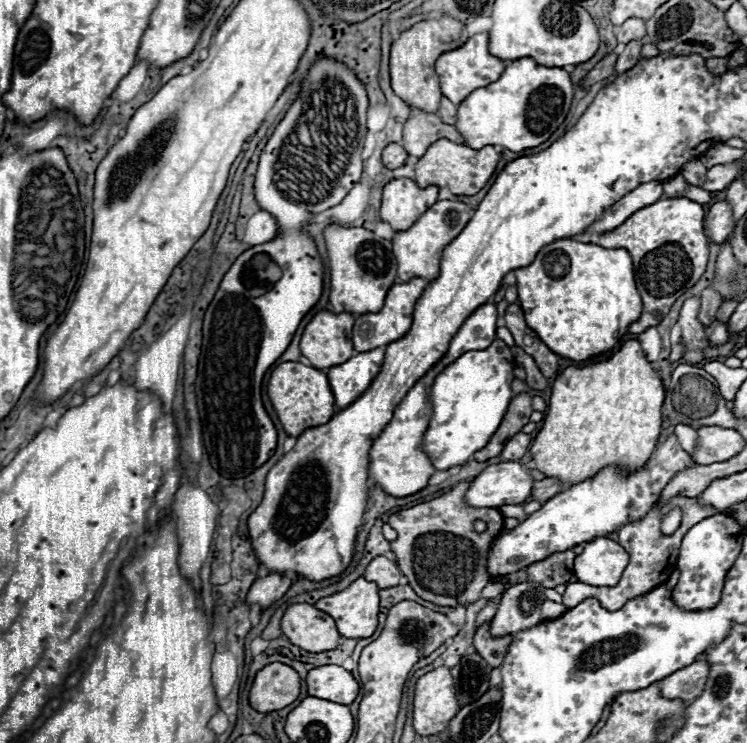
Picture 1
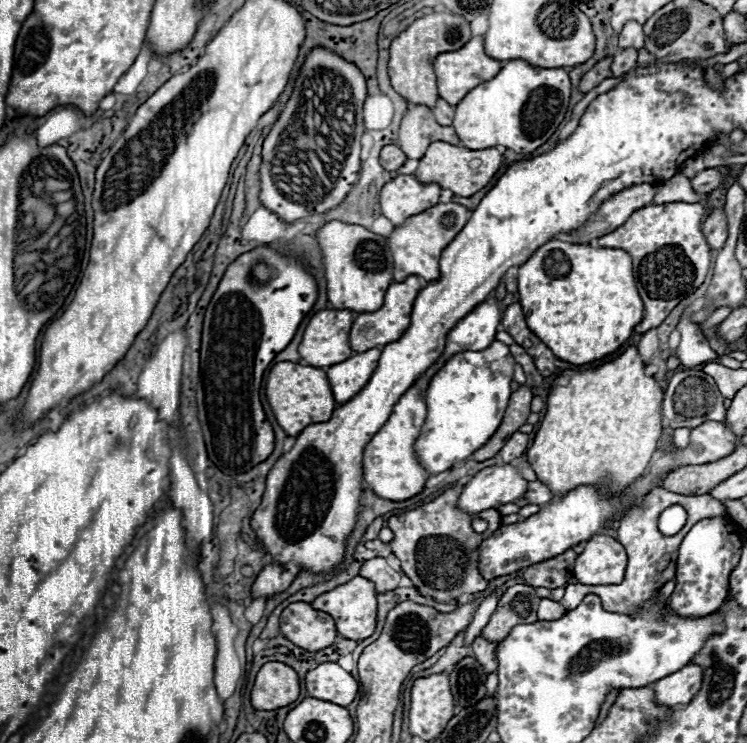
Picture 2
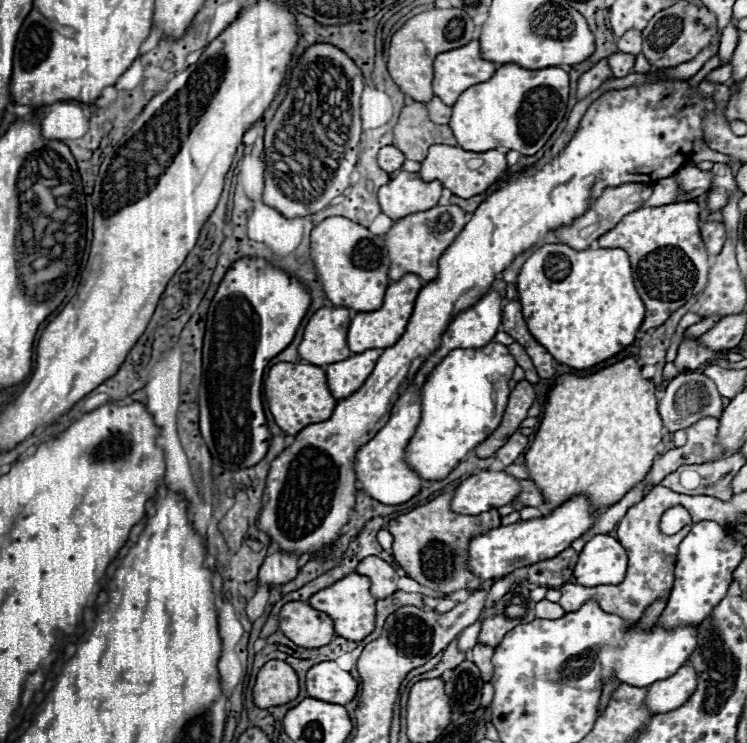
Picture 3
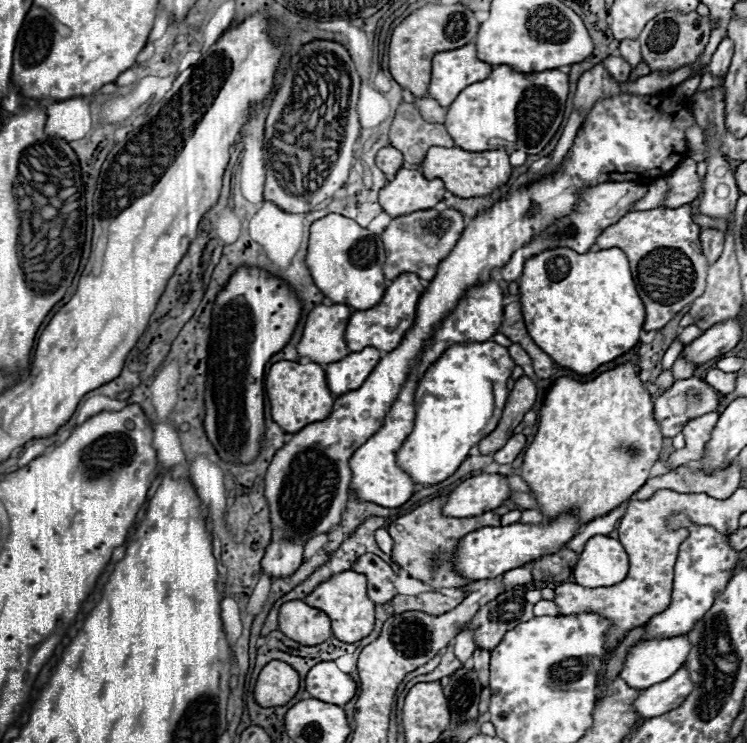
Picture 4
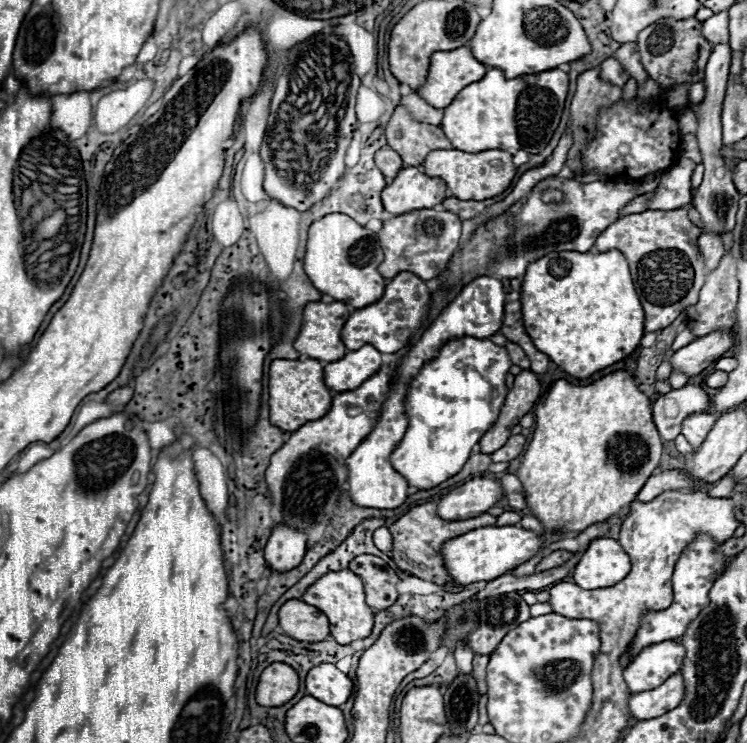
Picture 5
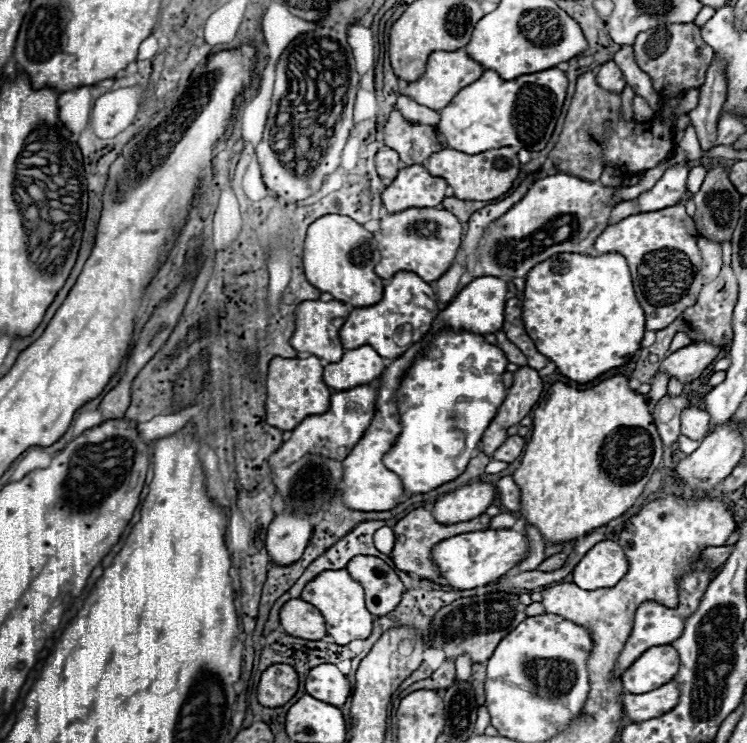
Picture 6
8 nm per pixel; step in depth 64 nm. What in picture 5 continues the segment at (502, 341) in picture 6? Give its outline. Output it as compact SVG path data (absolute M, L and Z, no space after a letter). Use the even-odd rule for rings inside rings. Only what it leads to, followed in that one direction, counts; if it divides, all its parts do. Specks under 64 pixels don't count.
M506 342L506 344L504 344L504 348L508 350L512 364L516 364L516 366L520 366L520 368L524 368L524 370L528 370L528 368L530 368L530 360L526 358L524 350L522 350L518 344L514 344L514 342Z

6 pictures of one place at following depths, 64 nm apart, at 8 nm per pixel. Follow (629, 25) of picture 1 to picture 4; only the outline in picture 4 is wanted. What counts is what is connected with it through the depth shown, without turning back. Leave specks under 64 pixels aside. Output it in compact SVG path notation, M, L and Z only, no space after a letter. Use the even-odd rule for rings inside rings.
M622 40L620 48L618 48L618 56L622 56L632 68L636 68L642 62L638 40Z

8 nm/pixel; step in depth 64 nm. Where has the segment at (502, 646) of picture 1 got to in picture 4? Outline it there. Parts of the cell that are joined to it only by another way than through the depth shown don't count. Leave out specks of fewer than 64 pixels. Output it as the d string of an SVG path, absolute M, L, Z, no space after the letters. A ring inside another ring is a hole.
M476 650L472 654L472 662L474 662L474 670L478 674L478 680L482 684L482 688L488 686L488 664L490 664L490 652L488 650Z

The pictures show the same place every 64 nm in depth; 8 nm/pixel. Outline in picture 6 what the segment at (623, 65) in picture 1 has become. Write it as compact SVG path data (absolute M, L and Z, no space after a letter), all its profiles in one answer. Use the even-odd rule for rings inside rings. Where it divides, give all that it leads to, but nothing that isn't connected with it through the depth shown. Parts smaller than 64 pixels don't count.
M612 60L600 66L600 70L598 70L598 74L596 74L596 82L598 82L604 90L616 92L616 94L622 94L624 86L626 86L626 82L624 82L624 78L622 78L622 72L618 70L618 66L614 66Z

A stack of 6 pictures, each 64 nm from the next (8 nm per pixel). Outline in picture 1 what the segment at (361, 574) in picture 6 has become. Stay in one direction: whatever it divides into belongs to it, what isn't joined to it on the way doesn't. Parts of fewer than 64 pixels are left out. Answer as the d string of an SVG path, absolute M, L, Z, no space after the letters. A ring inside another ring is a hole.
M386 556L374 558L364 572L364 578L370 578L370 582L376 582L380 590L386 590L390 586L398 586L402 572L398 570L396 564L392 564Z

